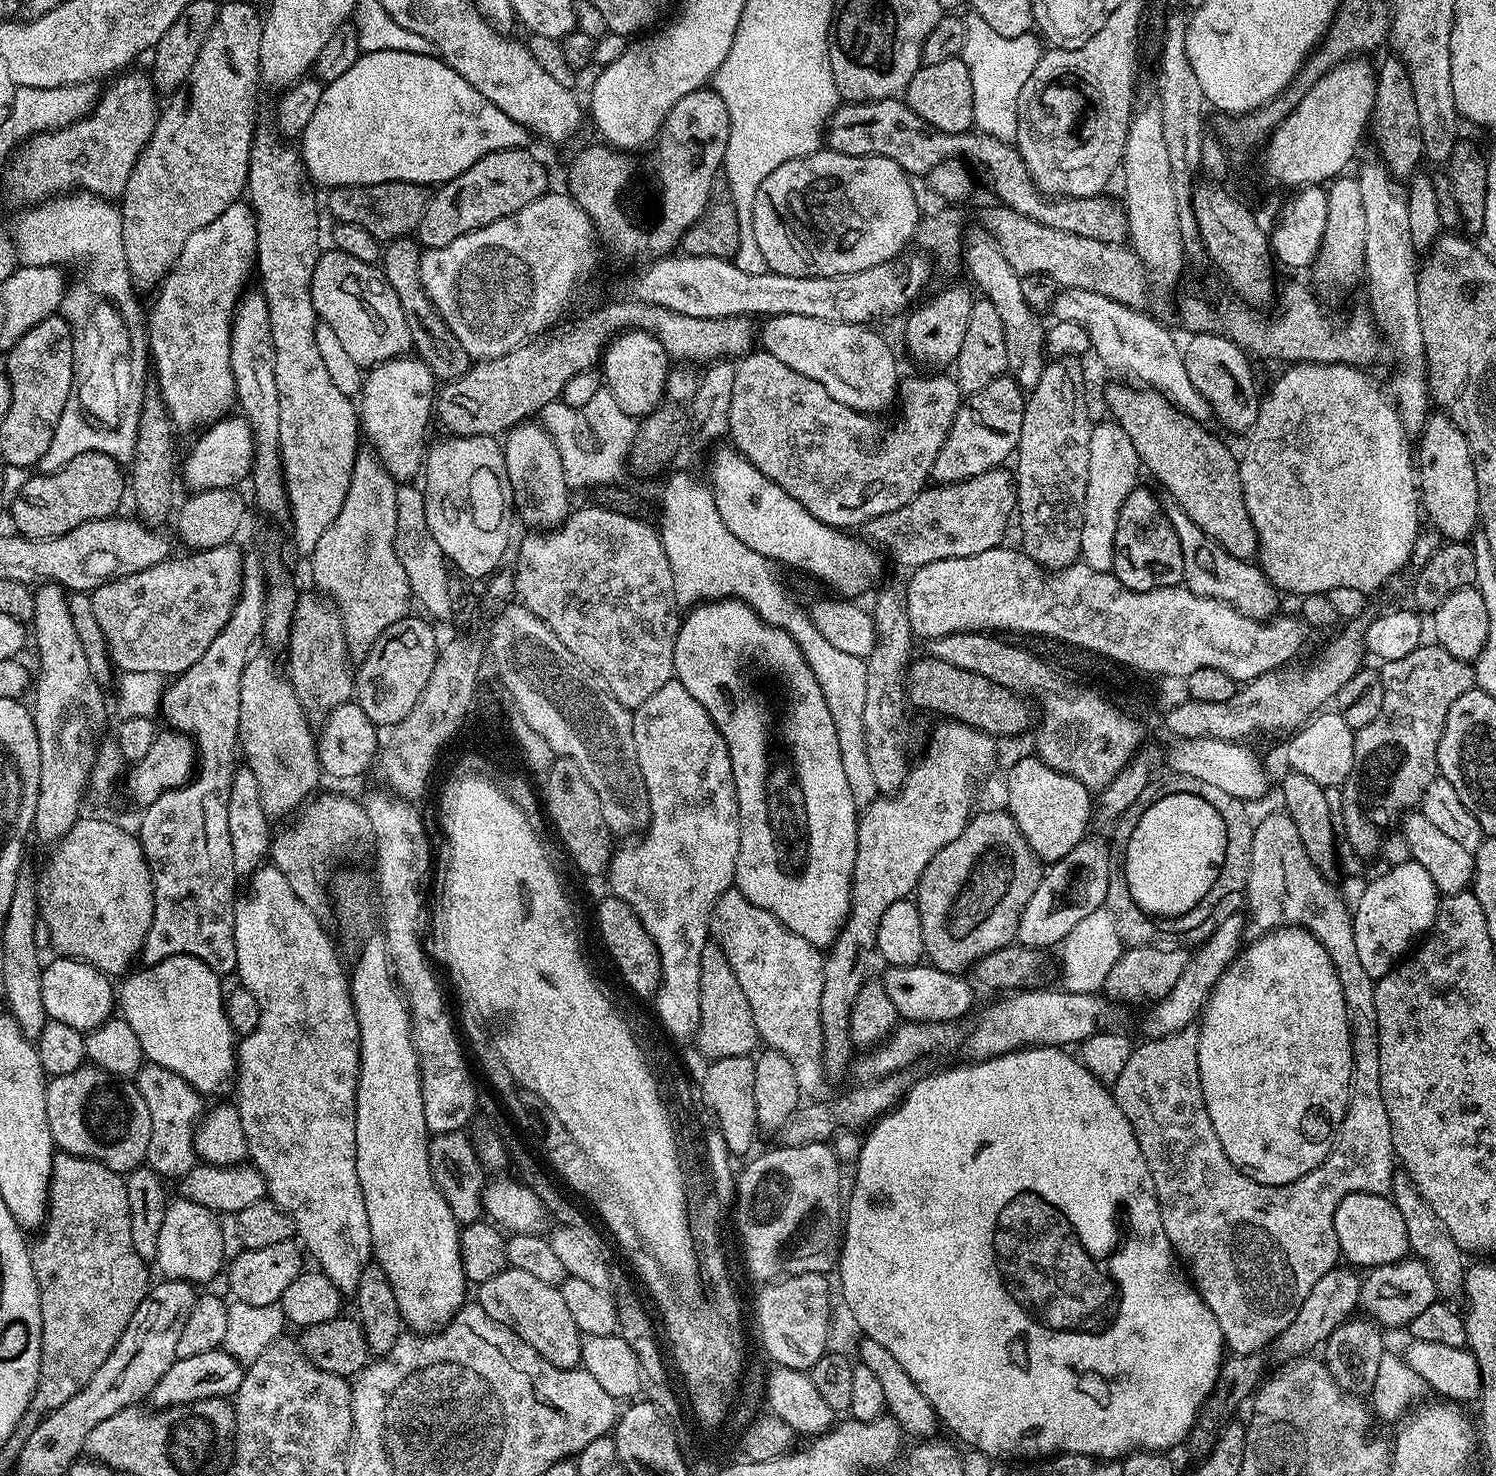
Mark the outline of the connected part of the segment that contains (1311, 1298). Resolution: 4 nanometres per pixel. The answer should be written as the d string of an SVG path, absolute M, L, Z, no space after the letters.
M1337 1266L1322 1274L1322 1278L1314 1282L1314 1290L1306 1294L1306 1302L1302 1302L1298 1314L1294 1314L1294 1322L1290 1322L1286 1330L1282 1330L1282 1334L1278 1334L1272 1341L1270 1352L1277 1356L1277 1361L1298 1360L1315 1353L1312 1351L1315 1348L1317 1351L1328 1336L1334 1334L1336 1327L1355 1313L1352 1311L1357 1311L1361 1279L1361 1273L1348 1266Z

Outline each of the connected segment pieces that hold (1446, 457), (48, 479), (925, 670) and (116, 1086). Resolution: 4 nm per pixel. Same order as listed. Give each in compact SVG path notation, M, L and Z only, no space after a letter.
M1443 414L1429 415L1419 433L1420 452L1418 448L1418 487L1420 490L1420 503L1423 515L1433 529L1445 541L1464 542L1477 531L1480 519L1480 507L1478 506L1478 478L1474 474L1474 462L1470 454L1470 446L1466 442L1466 434L1458 430L1450 417Z
M87 452L56 472L29 475L26 486L10 502L13 529L29 540L49 540L82 526L82 522L117 515L116 507L126 496L126 476L120 468L106 454Z
M931 658L916 660L913 664L911 661L906 668L906 687L913 709L925 708L928 712L941 712L941 717L979 728L993 738L1020 736L1028 727L1033 727L1032 708L1028 705L1031 703L1021 693L998 682L990 682L990 678L982 678L982 674L958 670L956 666L950 666L950 662Z
M85 1066L74 1070L74 1074L51 1077L47 1086L46 1114L53 1145L59 1151L99 1160L121 1174L145 1163L151 1136L150 1115L135 1083L114 1078L101 1068Z

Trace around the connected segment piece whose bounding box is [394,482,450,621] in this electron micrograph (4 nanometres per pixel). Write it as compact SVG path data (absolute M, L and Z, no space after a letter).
M401 483L396 489L396 505L398 506L398 526L394 538L394 550L398 554L398 562L402 562L408 579L412 581L412 595L419 603L421 600L432 611L433 621L444 619L447 621L450 616L448 611L450 576L444 573L446 561L440 552L438 542L434 542L430 534L430 526L426 526L424 493L415 483Z

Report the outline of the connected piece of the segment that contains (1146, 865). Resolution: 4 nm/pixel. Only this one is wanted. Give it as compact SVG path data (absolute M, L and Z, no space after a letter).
M1192 793L1170 794L1154 802L1139 818L1124 855L1124 880L1134 902L1149 917L1180 916L1202 901L1211 883L1218 878L1226 850L1226 827L1218 810Z

